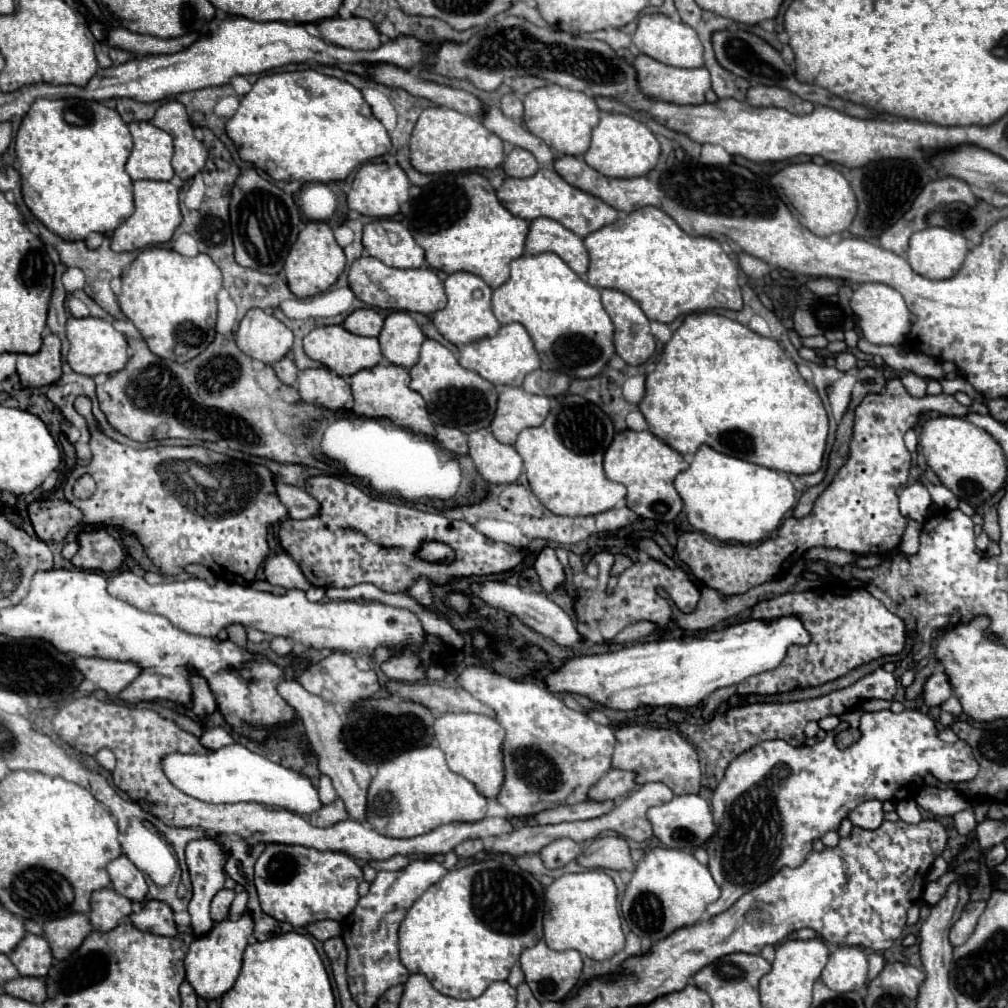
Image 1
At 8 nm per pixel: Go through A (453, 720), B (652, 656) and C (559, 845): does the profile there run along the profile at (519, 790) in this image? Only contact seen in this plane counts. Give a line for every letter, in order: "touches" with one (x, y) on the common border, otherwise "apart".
A: touches (501, 754)
B: touches (553, 691)
C: apart

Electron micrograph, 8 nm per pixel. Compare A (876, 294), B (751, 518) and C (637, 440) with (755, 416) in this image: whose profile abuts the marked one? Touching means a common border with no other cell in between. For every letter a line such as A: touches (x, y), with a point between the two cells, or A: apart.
A: apart
B: touches (732, 455)
C: touches (666, 443)

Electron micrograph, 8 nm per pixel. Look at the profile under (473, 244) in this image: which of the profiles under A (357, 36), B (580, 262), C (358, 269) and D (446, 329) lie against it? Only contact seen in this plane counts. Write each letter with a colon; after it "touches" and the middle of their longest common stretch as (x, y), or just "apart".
A: apart
B: touches (526, 236)
C: touches (432, 268)
D: touches (474, 274)

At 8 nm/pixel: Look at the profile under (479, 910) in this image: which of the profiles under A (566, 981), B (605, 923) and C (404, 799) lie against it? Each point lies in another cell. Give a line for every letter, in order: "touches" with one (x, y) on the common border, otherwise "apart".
A: touches (528, 947)
B: touches (544, 912)
C: apart

